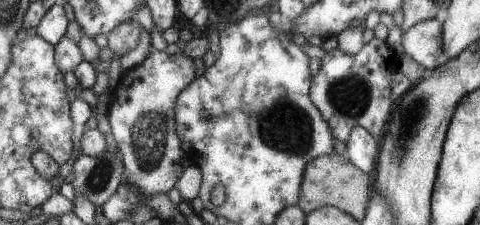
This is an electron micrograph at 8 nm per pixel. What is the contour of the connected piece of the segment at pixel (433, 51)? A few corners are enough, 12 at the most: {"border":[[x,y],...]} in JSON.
{"border":[[413,24],[402,46],[422,67],[440,66],[443,24]]}

